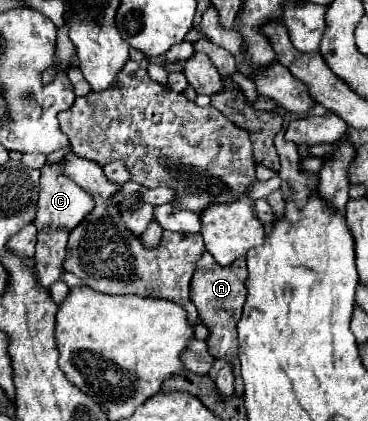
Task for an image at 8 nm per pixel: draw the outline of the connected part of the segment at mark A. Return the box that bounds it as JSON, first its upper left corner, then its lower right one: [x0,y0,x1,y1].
[191,253,247,393]

